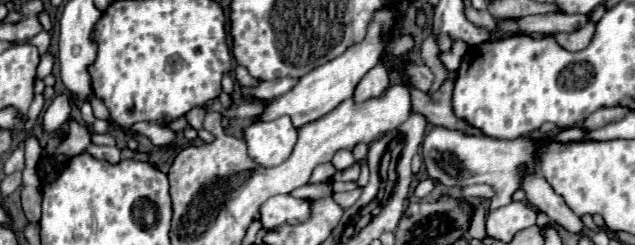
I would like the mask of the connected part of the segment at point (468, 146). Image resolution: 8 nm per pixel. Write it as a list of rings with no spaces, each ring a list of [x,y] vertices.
[[[432,127],[422,143],[422,157],[430,179],[448,187],[486,183],[494,189],[494,209],[510,203],[510,197],[520,185],[522,167],[534,167],[534,151],[536,139],[532,137],[518,137],[510,141],[488,135],[464,135],[462,131],[450,131],[446,127]]]

